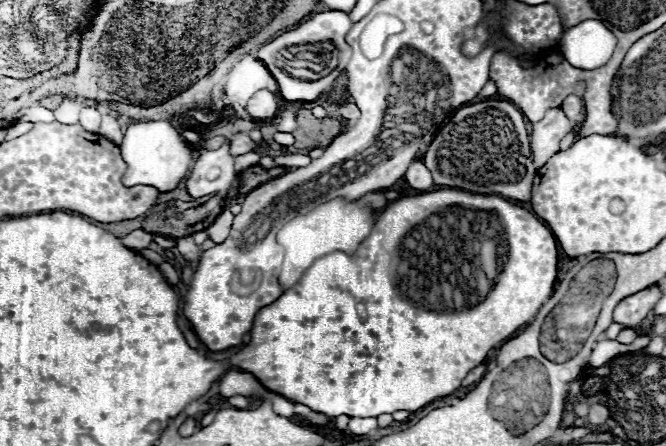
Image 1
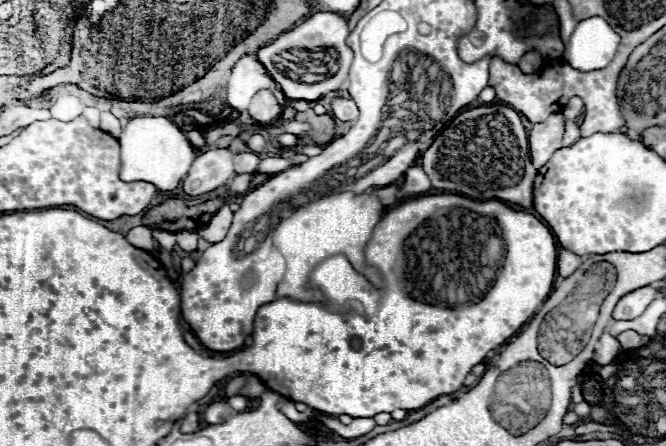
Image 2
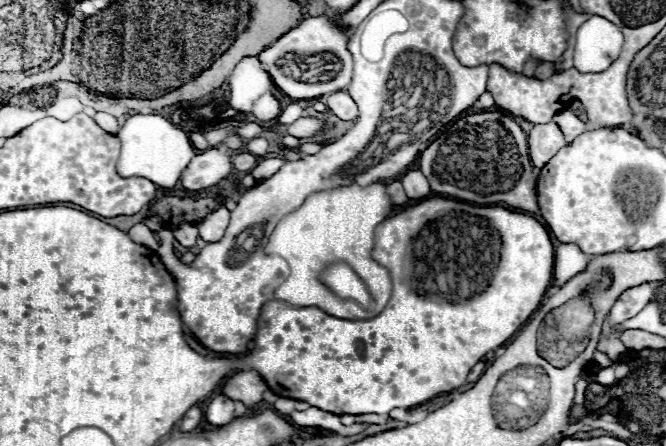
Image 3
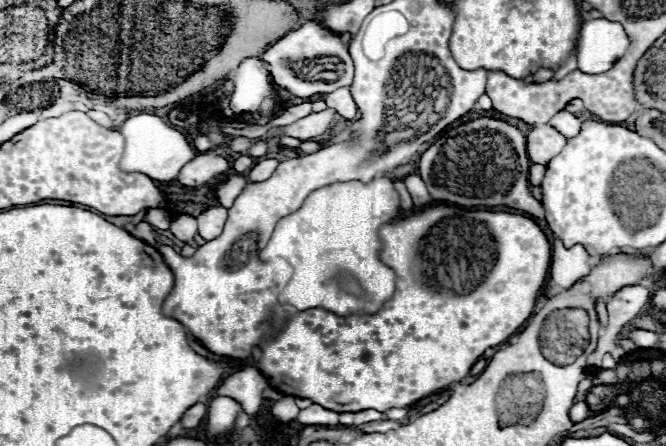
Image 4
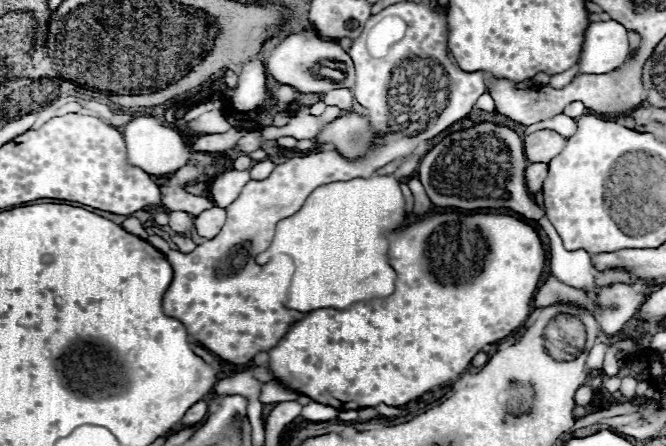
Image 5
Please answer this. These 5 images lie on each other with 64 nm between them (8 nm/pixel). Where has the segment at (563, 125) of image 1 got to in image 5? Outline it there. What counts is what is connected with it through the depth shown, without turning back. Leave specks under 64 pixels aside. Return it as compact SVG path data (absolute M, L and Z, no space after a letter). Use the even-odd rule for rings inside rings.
M540 130L524 138L524 152L530 164L536 162L548 164L554 156L558 156L558 152L562 152L564 146L566 146L566 138L556 134L554 130Z

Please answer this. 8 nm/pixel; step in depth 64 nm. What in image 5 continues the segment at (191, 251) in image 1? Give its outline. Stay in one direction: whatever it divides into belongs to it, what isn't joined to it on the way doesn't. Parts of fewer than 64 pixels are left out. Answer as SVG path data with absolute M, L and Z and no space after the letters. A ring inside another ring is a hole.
M172 210L172 212L168 212L168 218L170 218L168 226L170 226L174 232L178 232L178 234L188 234L188 232L192 232L192 228L194 228L194 220L192 220L192 216L186 214L186 212Z

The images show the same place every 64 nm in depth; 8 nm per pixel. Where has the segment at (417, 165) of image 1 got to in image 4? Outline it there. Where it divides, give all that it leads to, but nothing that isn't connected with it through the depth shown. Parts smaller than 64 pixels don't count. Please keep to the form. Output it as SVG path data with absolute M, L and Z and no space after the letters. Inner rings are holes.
M410 174L404 178L404 184L408 188L408 192L412 194L412 200L414 200L414 206L416 208L424 208L424 206L430 206L432 200L430 200L430 194L426 192L426 186L422 184L422 178L418 174Z

